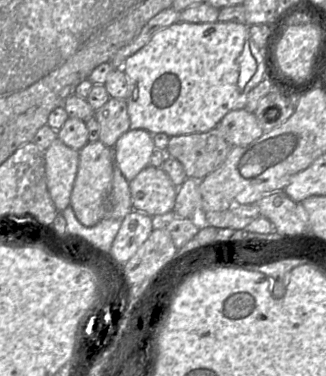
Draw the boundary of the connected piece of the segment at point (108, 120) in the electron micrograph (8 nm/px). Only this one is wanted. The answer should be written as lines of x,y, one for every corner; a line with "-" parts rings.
110,98
94,115
100,127
99,141
114,148
118,139
130,130
127,102
120,98

